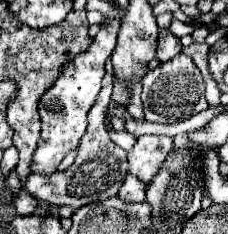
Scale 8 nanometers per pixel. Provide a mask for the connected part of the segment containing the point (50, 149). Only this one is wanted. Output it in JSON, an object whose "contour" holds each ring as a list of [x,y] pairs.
{"contour":[[[105,17],[101,31],[93,37],[93,43],[85,53],[79,53],[73,61],[65,63],[61,67],[61,75],[55,81],[55,85],[43,93],[39,101],[39,115],[41,115],[41,139],[35,151],[35,159],[31,169],[41,175],[55,173],[63,157],[73,151],[87,129],[87,113],[91,105],[95,103],[97,93],[101,91],[101,79],[105,75],[105,61],[111,57],[115,45],[117,45],[117,33],[119,33],[119,19]]]}

